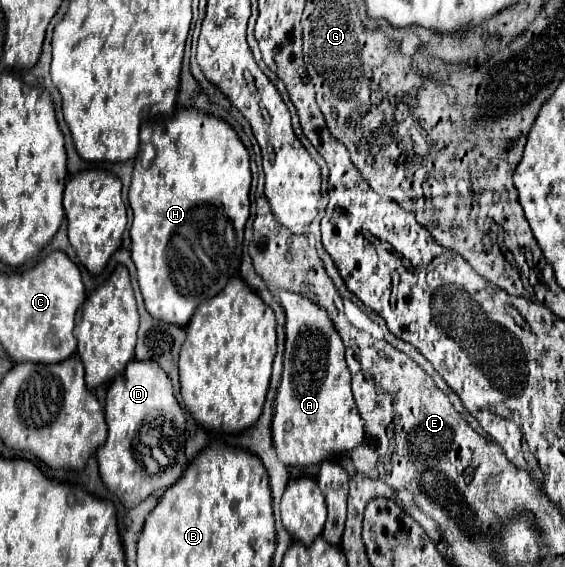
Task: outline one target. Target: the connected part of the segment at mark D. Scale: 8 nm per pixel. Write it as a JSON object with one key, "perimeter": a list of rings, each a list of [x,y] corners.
{"perimeter":[[[132,359],[124,373],[116,377],[106,393],[106,423],[108,439],[96,449],[96,459],[100,467],[100,477],[104,485],[122,501],[126,509],[136,507],[140,501],[156,493],[158,489],[168,489],[186,471],[188,461],[184,455],[186,447],[186,417],[176,401],[170,377],[156,365],[156,361],[136,361]]]}

